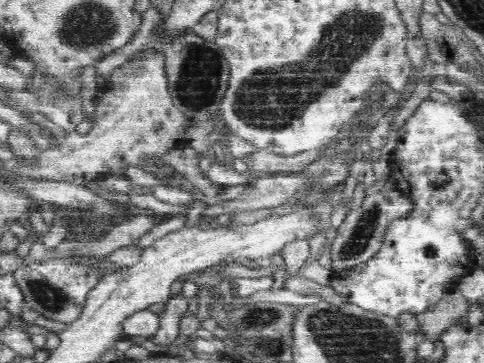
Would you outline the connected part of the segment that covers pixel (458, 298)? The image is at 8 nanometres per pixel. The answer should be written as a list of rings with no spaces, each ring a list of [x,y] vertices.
[[[458,286],[445,293],[436,304],[428,307],[422,313],[416,313],[418,331],[430,339],[434,346],[440,341],[439,336],[445,328],[458,325],[461,317],[466,317],[468,312],[468,301]]]

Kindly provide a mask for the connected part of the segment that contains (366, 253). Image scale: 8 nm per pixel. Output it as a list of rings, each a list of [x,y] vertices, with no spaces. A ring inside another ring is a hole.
[[[392,190],[382,193],[372,193],[365,196],[362,205],[358,209],[350,210],[337,228],[335,239],[331,244],[331,264],[328,264],[328,272],[331,280],[337,281],[356,266],[370,260],[383,245],[387,226],[394,220],[414,210],[415,204],[400,191]]]

